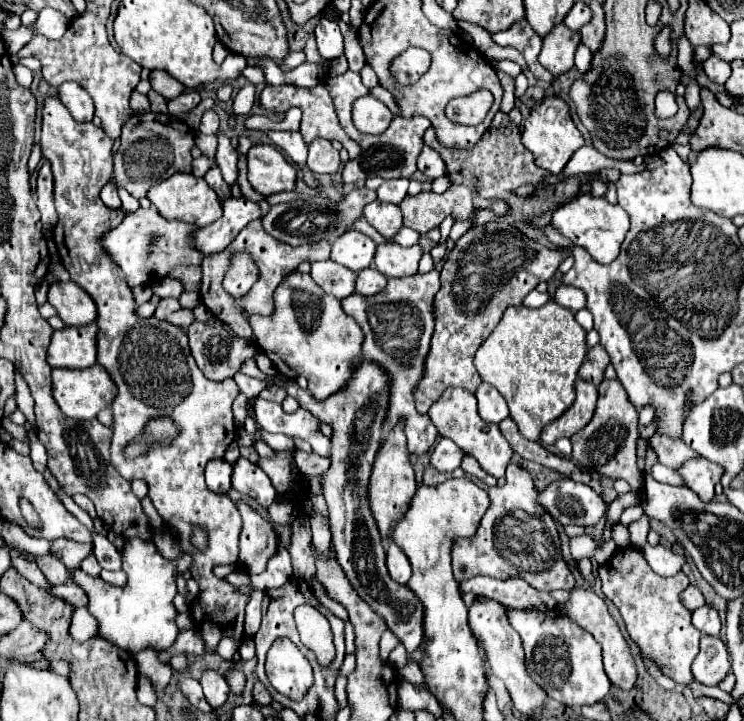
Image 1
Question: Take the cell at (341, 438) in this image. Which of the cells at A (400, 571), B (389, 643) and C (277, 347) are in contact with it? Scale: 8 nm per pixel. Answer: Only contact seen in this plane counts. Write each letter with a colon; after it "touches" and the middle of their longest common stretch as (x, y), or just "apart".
A: touches (388, 570)
B: touches (394, 634)
C: touches (333, 393)

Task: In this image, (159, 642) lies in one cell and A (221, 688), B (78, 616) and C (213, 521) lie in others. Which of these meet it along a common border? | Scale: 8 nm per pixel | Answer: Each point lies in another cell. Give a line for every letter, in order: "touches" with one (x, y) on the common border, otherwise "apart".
A: apart
B: touches (93, 618)
C: touches (190, 559)

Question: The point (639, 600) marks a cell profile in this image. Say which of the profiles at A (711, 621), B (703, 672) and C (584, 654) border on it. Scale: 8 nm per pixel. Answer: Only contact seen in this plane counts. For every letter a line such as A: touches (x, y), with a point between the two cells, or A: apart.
A: touches (693, 625)
B: touches (695, 657)
C: apart

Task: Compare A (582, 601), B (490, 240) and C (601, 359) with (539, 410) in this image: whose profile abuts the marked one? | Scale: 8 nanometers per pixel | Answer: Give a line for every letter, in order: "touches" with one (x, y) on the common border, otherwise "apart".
A: apart
B: touches (487, 338)
C: touches (582, 362)

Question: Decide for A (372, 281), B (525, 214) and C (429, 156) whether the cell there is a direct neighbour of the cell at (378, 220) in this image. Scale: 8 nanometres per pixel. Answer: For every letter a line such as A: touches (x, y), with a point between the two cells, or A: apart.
A: apart
B: touches (401, 214)
C: apart

